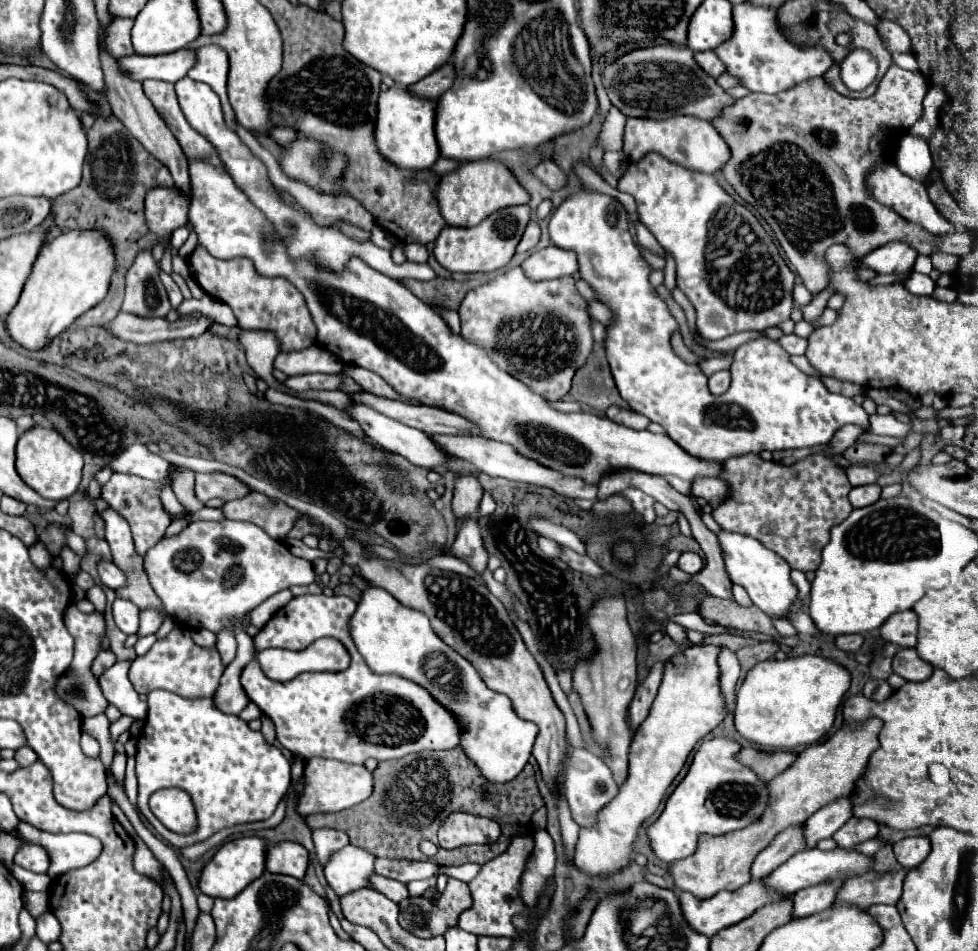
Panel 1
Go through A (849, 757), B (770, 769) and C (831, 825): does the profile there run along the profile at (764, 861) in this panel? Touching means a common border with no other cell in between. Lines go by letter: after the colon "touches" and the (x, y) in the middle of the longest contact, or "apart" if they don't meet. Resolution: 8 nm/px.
A: touches (769, 843)
B: apart
C: touches (803, 835)

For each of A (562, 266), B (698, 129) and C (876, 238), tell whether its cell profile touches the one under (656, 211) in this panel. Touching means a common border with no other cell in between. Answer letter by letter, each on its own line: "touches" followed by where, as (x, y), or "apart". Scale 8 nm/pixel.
A: apart
B: touches (671, 162)
C: touches (791, 268)

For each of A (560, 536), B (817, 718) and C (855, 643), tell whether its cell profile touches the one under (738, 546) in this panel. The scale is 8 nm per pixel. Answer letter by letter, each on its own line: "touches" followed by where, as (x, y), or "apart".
A: apart
B: apart
C: apart

